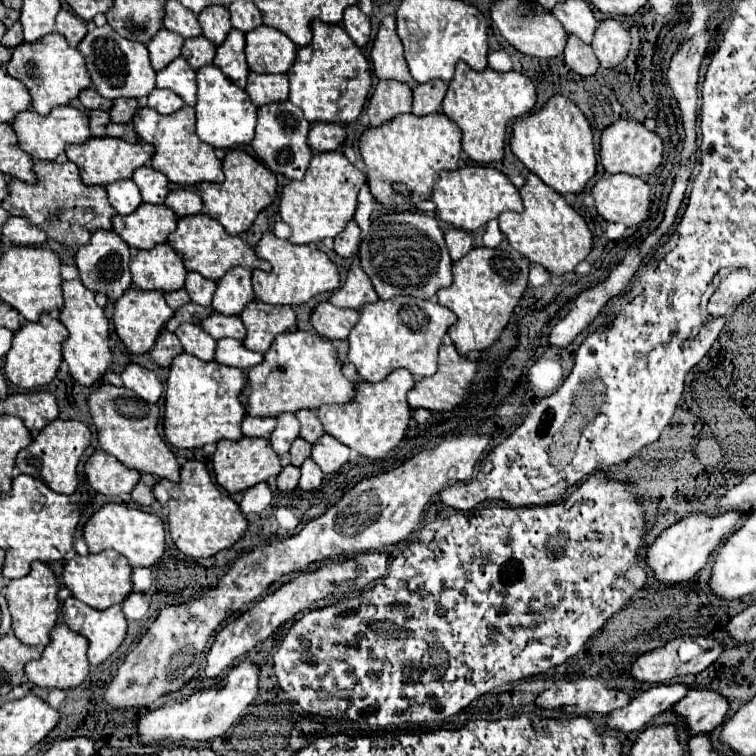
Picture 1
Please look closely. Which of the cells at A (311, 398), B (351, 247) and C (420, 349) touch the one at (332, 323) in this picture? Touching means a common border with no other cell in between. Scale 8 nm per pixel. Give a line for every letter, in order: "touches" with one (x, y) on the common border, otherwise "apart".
A: touches (321, 336)
B: apart
C: touches (353, 324)

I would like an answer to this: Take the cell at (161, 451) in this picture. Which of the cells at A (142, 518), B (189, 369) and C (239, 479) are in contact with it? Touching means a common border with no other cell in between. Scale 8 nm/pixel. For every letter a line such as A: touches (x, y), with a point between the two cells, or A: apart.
A: apart
B: touches (165, 438)
C: apart

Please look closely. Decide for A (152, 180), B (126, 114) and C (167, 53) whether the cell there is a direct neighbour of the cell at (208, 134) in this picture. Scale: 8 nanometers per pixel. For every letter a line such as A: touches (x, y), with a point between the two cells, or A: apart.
A: apart
B: apart
C: apart

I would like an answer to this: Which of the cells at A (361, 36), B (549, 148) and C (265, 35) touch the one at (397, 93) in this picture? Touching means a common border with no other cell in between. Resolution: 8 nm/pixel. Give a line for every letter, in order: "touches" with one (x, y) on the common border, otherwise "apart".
A: apart
B: apart
C: apart

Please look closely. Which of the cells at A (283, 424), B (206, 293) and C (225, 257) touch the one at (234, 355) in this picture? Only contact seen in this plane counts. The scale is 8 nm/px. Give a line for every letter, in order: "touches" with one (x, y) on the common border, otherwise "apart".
A: apart
B: apart
C: apart

